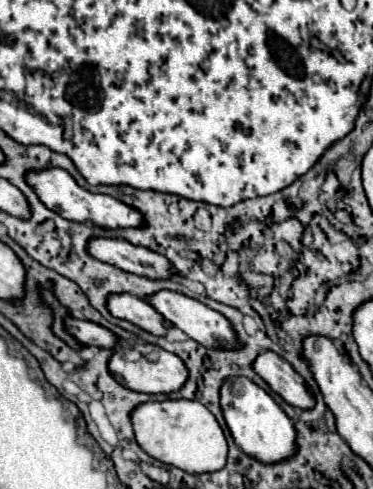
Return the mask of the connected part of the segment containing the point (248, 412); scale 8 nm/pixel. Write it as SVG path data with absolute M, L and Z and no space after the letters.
M230 377L220 387L220 407L238 447L262 463L278 463L294 451L294 425L280 405L248 377Z

